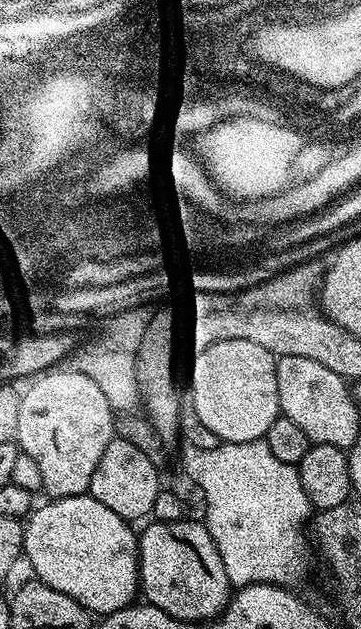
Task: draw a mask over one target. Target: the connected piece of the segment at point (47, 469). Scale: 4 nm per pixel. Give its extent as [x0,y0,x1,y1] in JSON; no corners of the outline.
[16,369,116,499]

